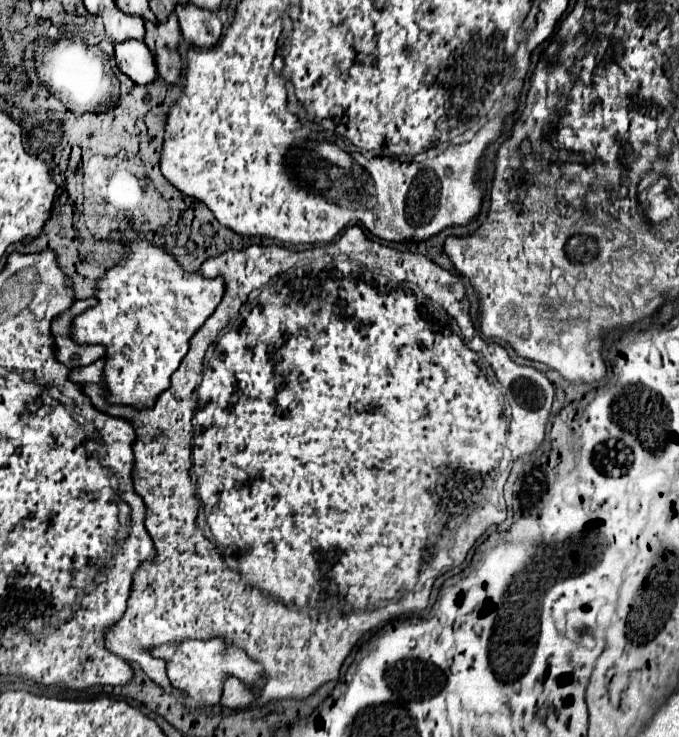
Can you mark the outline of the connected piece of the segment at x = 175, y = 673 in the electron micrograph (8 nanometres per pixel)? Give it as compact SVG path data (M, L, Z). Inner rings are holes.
M210 640L210 642L182 642L182 644L164 644L158 646L154 652L154 656L164 658L168 662L166 672L168 678L172 682L172 686L186 690L190 696L186 700L188 708L204 708L210 706L216 712L222 710L218 706L220 700L220 692L222 692L222 680L226 676L238 676L240 680L244 680L246 684L262 684L262 672L260 672L260 664L252 662L242 650L238 648L226 648L222 644L222 640Z

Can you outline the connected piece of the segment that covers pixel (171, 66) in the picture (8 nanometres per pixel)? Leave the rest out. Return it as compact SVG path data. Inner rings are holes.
M170 14L166 24L146 22L144 42L148 44L148 48L152 50L152 54L156 58L160 78L166 80L168 84L176 84L182 76L180 40L182 40L182 32L180 32L176 14Z

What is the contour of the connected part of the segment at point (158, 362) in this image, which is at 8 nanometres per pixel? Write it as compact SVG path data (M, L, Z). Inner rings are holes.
M126 240L126 244L132 248L132 254L124 262L108 270L104 278L100 278L100 282L96 284L98 304L74 318L72 336L74 340L78 340L78 344L104 344L108 348L104 374L106 386L112 392L110 404L151 408L158 394L168 388L172 372L180 366L184 354L188 352L188 342L192 334L208 320L208 316L220 304L224 294L224 282L222 278L206 280L200 274L184 272L170 254L152 246L146 240Z

